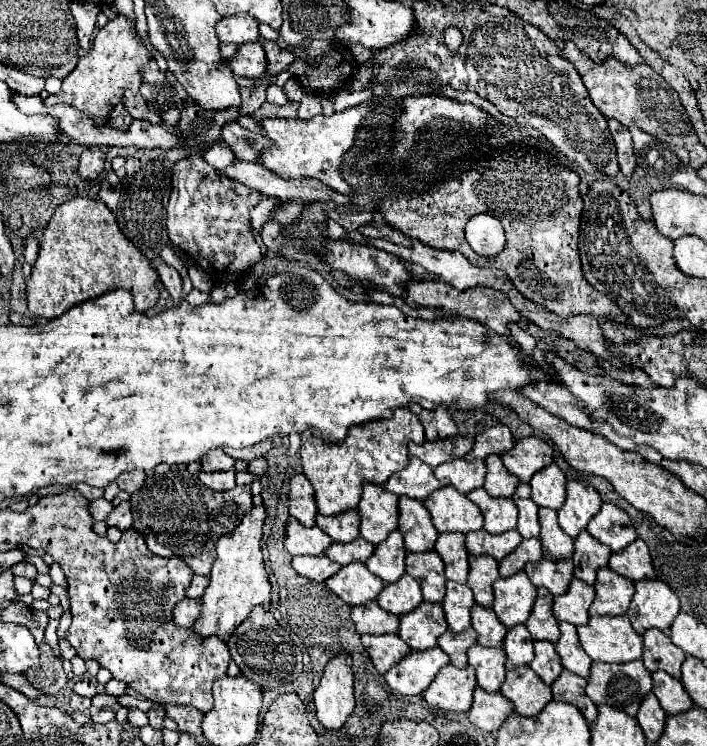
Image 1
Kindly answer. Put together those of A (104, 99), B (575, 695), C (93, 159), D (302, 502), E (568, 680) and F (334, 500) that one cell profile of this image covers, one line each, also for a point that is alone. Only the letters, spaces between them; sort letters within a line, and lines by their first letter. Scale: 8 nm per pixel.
A
B E
C
D
F

